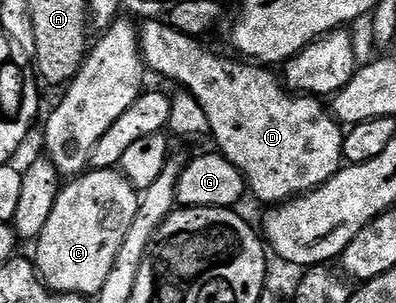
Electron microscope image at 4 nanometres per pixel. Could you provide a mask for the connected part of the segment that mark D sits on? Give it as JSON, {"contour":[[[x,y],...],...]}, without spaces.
{"contour":[[[150,20],[145,25],[144,23],[140,28],[140,43],[142,46],[142,59],[151,73],[159,72],[162,76],[167,76],[170,80],[175,80],[178,86],[181,86],[185,91],[191,92],[196,98],[196,102],[200,102],[200,110],[204,110],[204,114],[208,118],[208,126],[210,127],[209,135],[214,136],[214,140],[218,143],[217,151],[225,156],[228,162],[232,162],[232,166],[236,166],[242,171],[242,176],[246,179],[249,191],[254,192],[254,196],[258,200],[263,200],[266,206],[277,206],[285,201],[293,200],[295,196],[305,196],[307,192],[311,192],[313,188],[318,188],[324,182],[328,182],[338,169],[343,167],[344,157],[342,155],[342,141],[344,139],[343,125],[339,124],[334,119],[331,109],[326,108],[321,99],[305,94],[295,94],[286,87],[281,79],[278,80],[273,76],[269,67],[263,66],[257,62],[239,62],[237,59],[229,60],[226,56],[217,56],[210,48],[205,48],[202,45],[201,39],[193,36],[186,36],[180,30],[171,28],[169,23],[158,20]]]}

